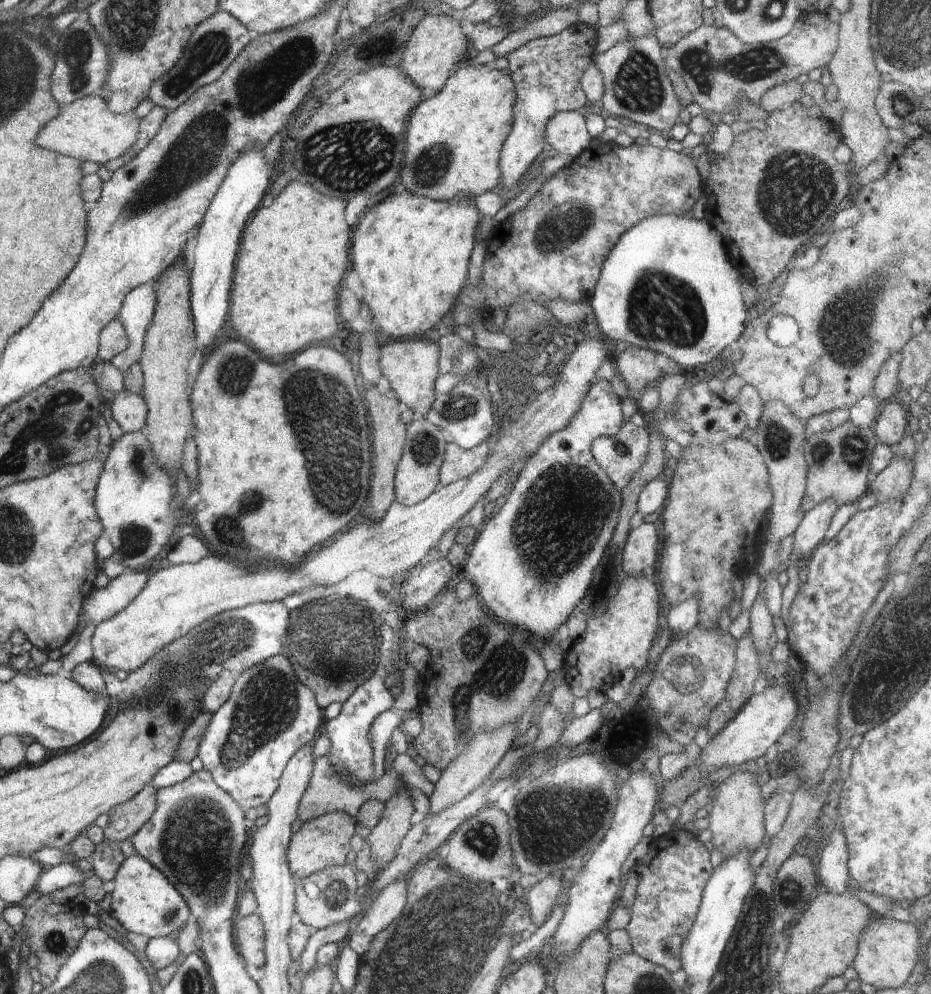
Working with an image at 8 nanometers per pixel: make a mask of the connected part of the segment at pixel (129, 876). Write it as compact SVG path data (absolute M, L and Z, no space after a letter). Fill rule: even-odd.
M140 855L124 859L114 877L111 916L129 932L144 934L148 938L175 936L192 916L186 901L168 882L168 879Z

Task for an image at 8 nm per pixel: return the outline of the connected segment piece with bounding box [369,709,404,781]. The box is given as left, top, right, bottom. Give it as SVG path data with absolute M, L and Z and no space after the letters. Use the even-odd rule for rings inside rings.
M390 709L381 712L372 723L369 731L369 740L372 746L374 774L372 774L373 778L371 780L376 781L385 774L385 756L391 752L390 737L403 717L404 714L398 714Z

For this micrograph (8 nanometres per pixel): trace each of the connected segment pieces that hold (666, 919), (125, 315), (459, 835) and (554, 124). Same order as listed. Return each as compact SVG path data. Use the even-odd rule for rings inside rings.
M680 828L653 838L650 851L636 863L633 869L639 876L639 883L635 900L633 900L634 904L629 909L631 920L625 928L630 935L633 952L654 964L663 966L671 973L678 972L683 968L681 947L690 929L694 926L705 884L714 870L712 863L710 863L710 853L704 847L704 843L697 839L695 833Z
M152 283L141 285L132 290L124 300L117 319L124 326L128 336L128 348L118 356L114 356L110 364L120 370L120 374L128 372L134 364L140 362L146 331L150 328L157 303L157 292Z
M489 805L478 814L469 817L448 838L448 854L442 863L458 871L466 879L492 884L497 878L516 879L513 852L509 843L510 825L508 814L496 805Z
M558 111L553 114L545 128L545 142L558 154L570 154L574 159L580 156L592 143L584 112Z

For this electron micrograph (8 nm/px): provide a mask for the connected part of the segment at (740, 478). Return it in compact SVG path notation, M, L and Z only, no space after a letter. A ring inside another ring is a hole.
M741 437L715 445L693 443L682 448L674 475L668 481L667 500L665 506L658 511L660 524L656 524L658 532L662 534L658 539L657 566L653 579L659 592L662 592L662 604L668 602L672 609L684 601L697 599L699 623L696 626L704 631L716 631L720 628L718 618L724 611L730 613L729 604L734 601L732 580L740 577L743 579L749 571L754 571L759 562L761 547L765 543L763 530L767 515L773 507L767 466L756 445Z

